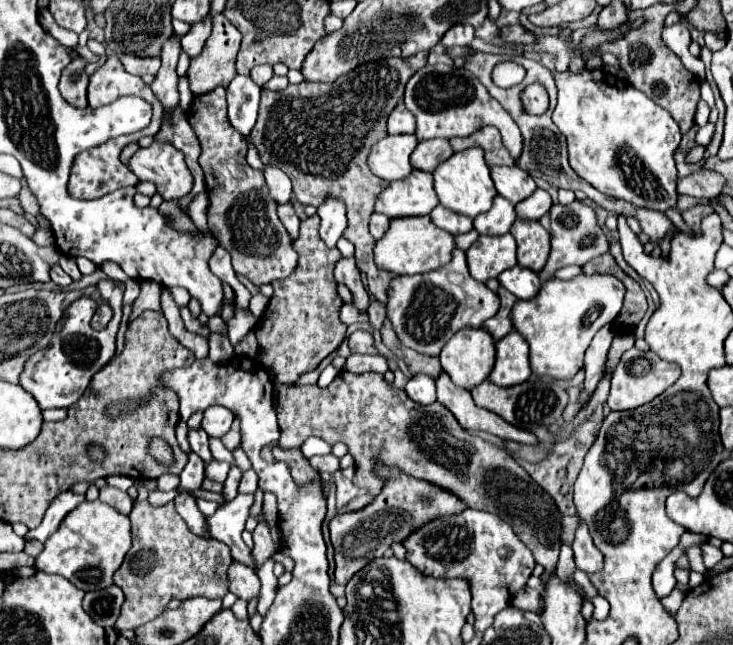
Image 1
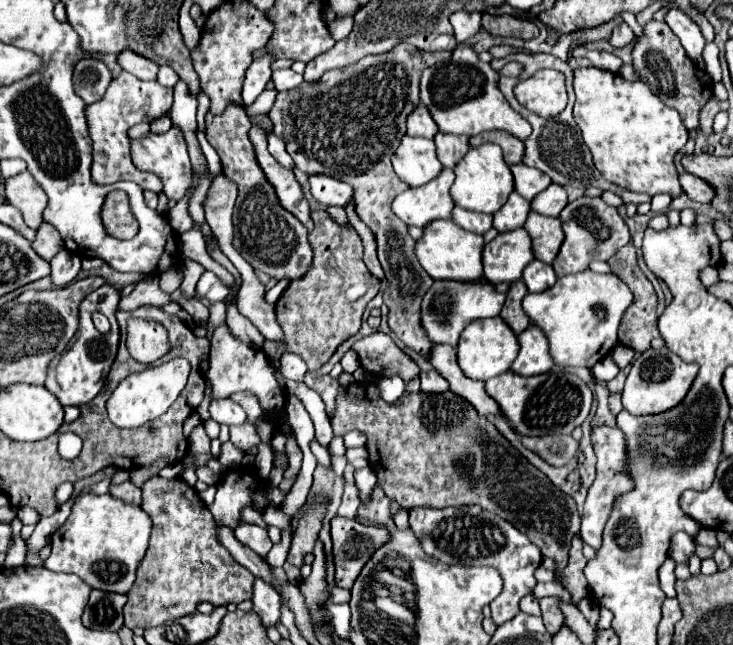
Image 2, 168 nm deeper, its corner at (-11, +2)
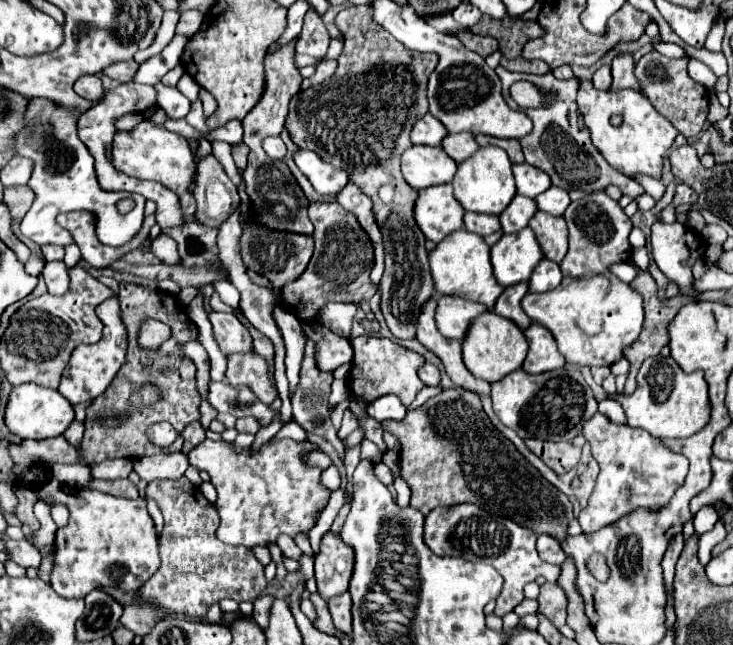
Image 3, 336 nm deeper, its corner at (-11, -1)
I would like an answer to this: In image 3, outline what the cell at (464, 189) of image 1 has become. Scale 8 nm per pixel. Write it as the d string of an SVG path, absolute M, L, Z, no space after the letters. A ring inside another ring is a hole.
M492 145L478 149L468 161L462 161L452 179L452 185L454 185L454 197L462 203L462 207L466 211L476 211L476 213L500 215L516 195L512 163L504 149Z

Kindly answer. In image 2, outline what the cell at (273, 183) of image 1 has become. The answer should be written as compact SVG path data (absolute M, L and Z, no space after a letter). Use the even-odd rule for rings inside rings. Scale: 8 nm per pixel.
M274 134L268 136L268 152L270 152L270 154L272 154L284 168L294 170L294 162L292 162L292 158L290 158L288 152L286 152L284 142L282 142L278 136L274 136Z

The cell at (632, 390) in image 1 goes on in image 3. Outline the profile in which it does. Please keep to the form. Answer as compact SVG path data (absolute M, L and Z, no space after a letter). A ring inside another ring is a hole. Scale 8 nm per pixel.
M658 355L646 359L638 373L638 389L628 397L620 397L618 393L614 397L622 403L624 413L628 417L628 425L646 429L654 437L690 437L710 421L710 399L704 373L684 373L672 357Z

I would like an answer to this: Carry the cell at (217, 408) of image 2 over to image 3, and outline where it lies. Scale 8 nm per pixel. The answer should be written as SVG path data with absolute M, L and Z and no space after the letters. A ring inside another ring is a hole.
M210 381L208 383L208 403L218 413L230 413L234 417L256 417L262 425L268 425L274 417L272 409L258 401L250 387L232 387L228 383Z

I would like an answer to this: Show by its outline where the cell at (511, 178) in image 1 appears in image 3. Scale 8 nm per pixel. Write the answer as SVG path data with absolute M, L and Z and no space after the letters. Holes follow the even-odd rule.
M528 163L514 165L514 179L516 179L518 193L532 199L550 187L550 177L538 167L532 167Z

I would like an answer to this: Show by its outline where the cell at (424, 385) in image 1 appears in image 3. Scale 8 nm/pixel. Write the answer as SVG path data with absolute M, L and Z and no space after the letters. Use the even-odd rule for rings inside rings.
M424 363L424 365L418 369L418 377L422 379L424 385L436 387L436 383L440 383L440 371L438 371L438 367L432 365L432 363Z

